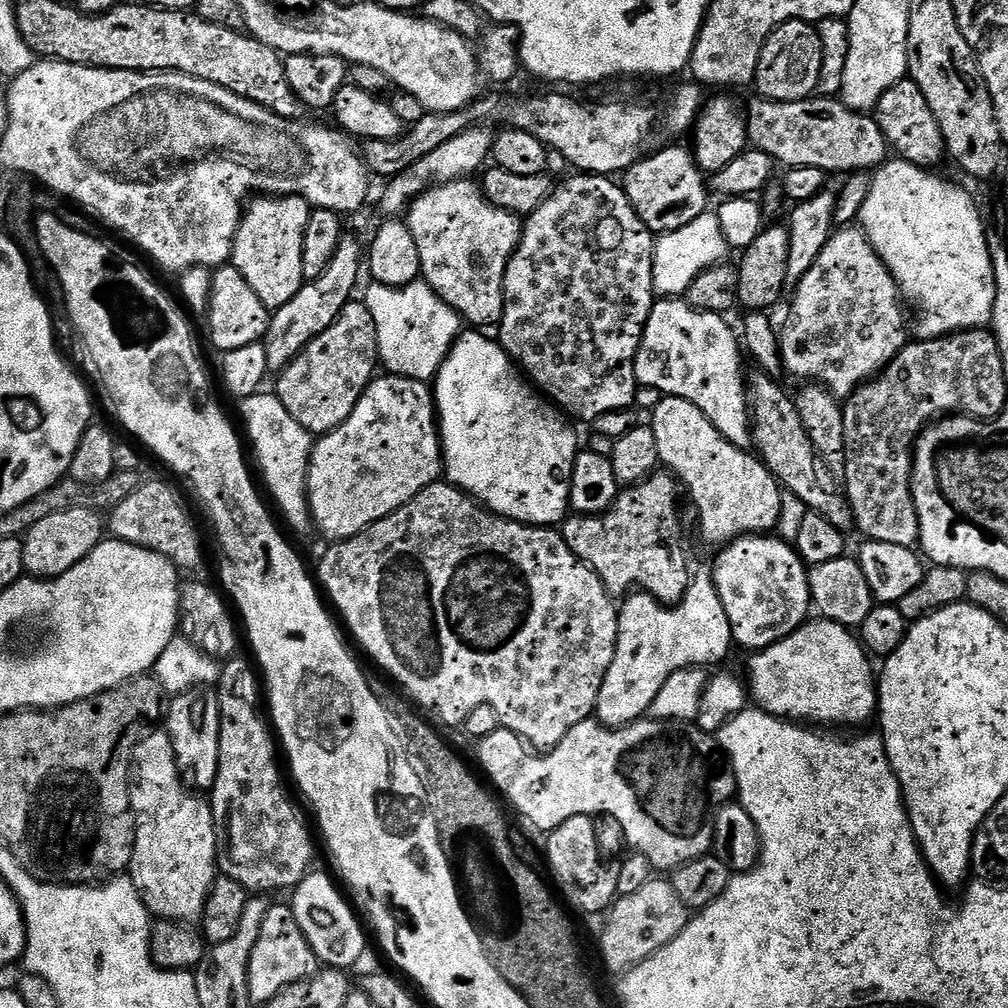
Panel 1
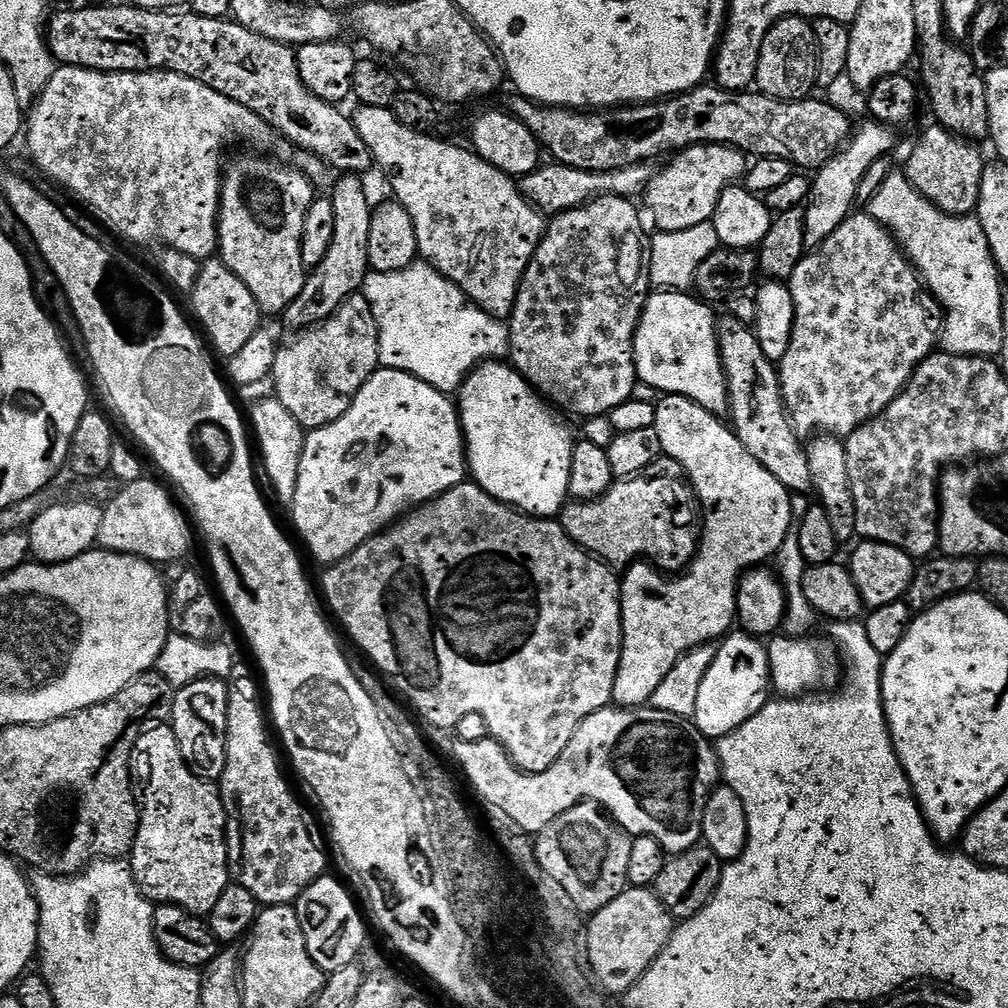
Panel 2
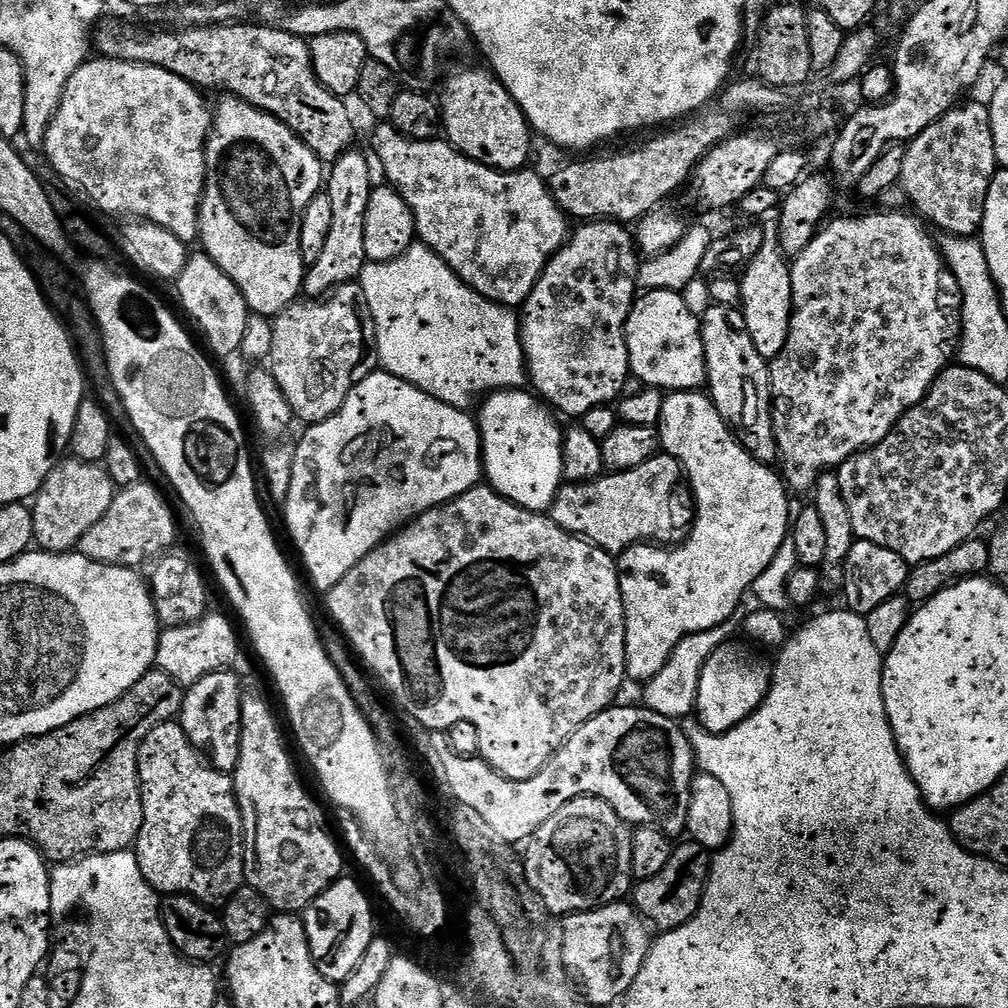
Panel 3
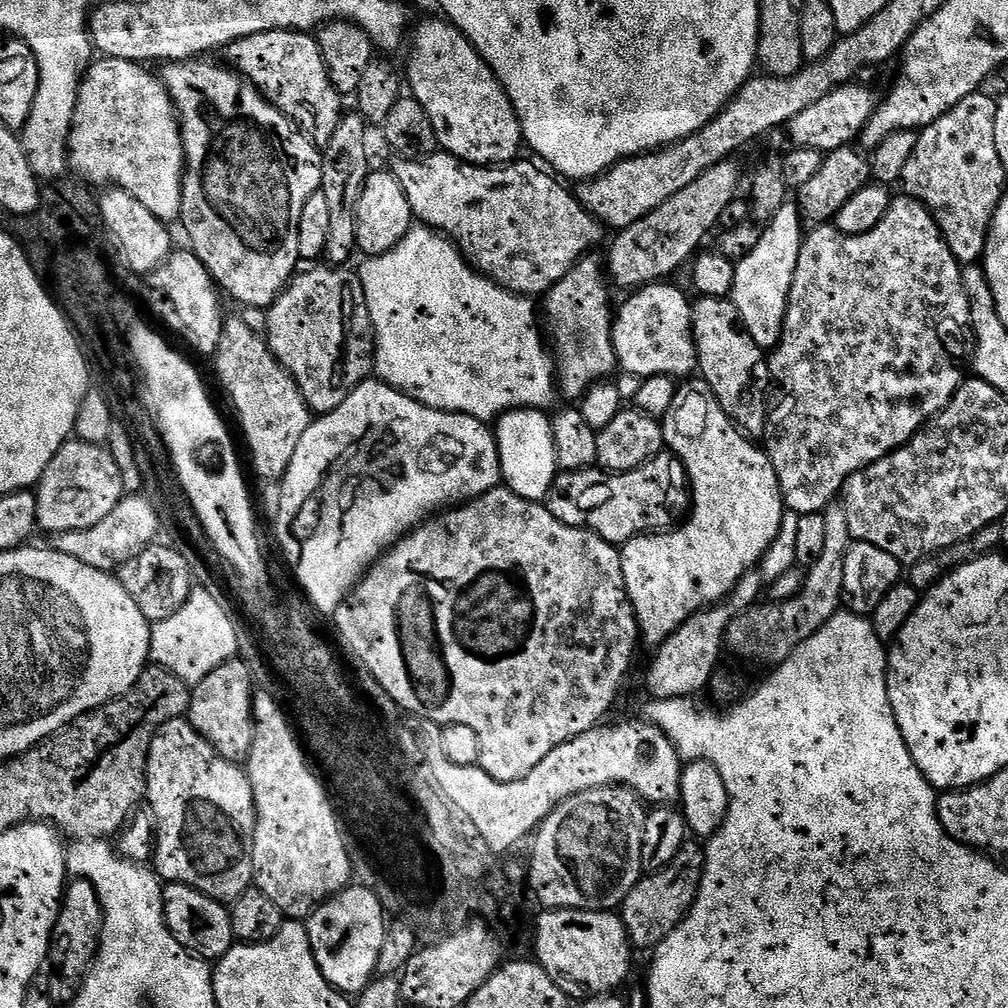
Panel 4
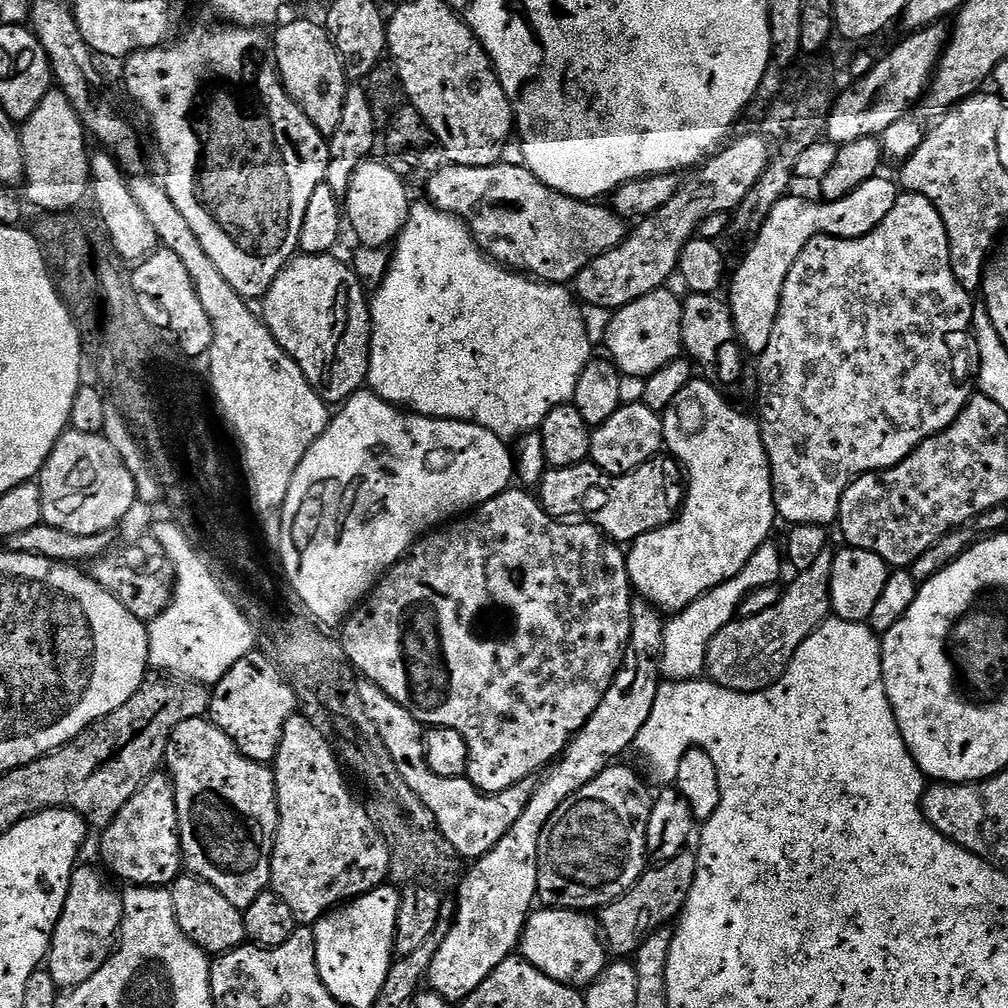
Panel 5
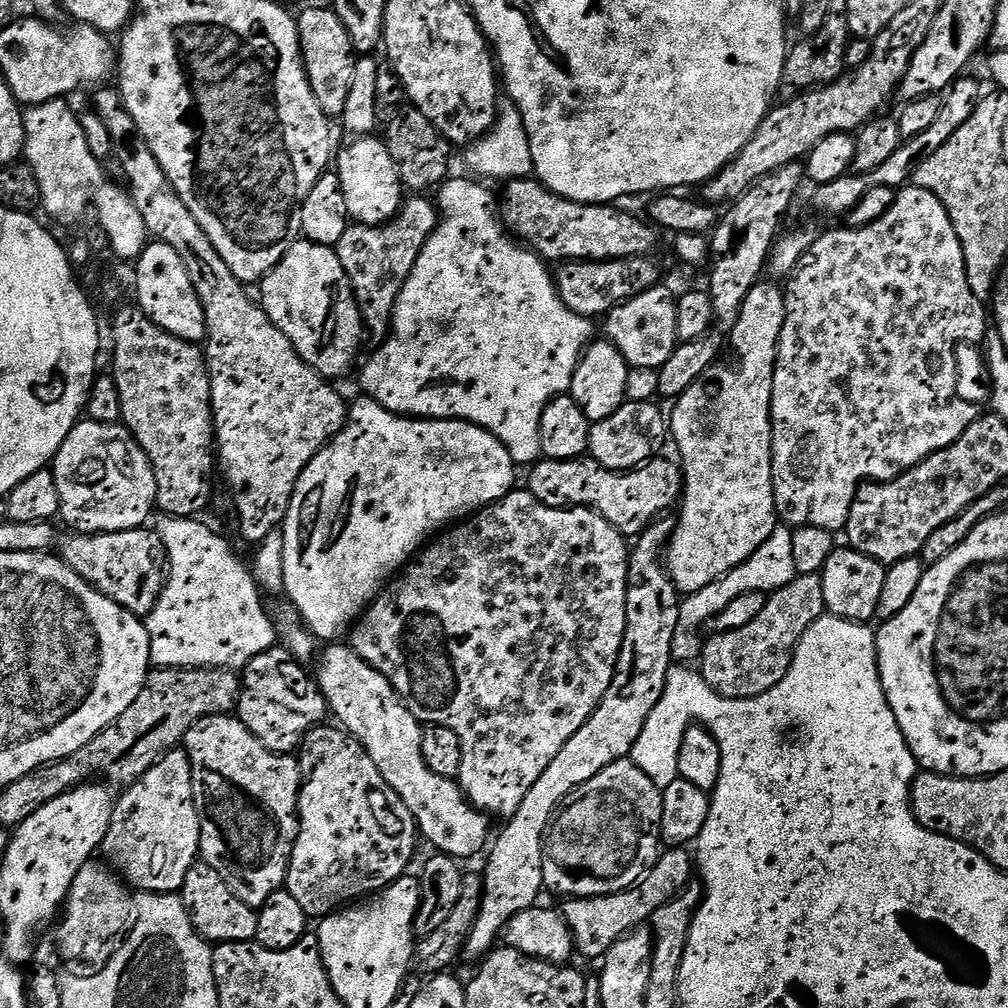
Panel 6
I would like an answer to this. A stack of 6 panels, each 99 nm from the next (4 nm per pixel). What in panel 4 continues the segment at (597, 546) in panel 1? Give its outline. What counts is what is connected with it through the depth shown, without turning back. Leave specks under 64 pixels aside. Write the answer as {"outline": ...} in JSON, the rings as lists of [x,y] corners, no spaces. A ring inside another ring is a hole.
{"outline":[[[661,454],[648,460],[633,472],[615,474],[599,467],[583,468],[581,472],[560,472],[550,486],[546,506],[558,522],[575,528],[586,528],[598,534],[606,542],[623,546],[636,536],[656,534],[673,527],[672,520],[683,521],[690,508],[690,481],[684,471],[684,464],[675,454]]]}

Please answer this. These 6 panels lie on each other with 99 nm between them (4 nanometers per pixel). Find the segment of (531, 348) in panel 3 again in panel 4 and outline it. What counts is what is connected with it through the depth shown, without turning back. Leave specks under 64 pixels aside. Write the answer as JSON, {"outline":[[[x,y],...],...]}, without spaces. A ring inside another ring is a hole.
{"outline":[[[589,254],[584,257],[584,259],[580,260],[578,263],[569,270],[569,272],[564,275],[560,281],[556,283],[555,286],[552,287],[551,290],[543,297],[542,303],[544,303],[544,308],[542,304],[542,320],[546,325],[546,336],[550,341],[551,351],[554,353],[554,363],[556,365],[556,375],[558,377],[558,392],[561,397],[565,396],[565,401],[568,402],[576,402],[587,394],[595,384],[599,384],[601,382],[607,381],[609,379],[608,376],[612,371],[617,371],[618,365],[616,362],[616,350],[614,348],[614,342],[612,341],[612,321],[614,319],[614,308],[611,308],[608,305],[608,288],[610,289],[610,280],[606,275],[605,265],[602,263],[601,257],[600,260],[596,257],[596,254]]]}

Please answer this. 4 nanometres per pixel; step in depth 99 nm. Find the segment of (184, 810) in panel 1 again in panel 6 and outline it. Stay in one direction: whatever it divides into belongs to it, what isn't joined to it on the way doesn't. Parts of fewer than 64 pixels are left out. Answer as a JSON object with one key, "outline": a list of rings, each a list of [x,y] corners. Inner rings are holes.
{"outline":[[[213,718],[195,724],[183,738],[182,751],[188,755],[188,765],[192,768],[192,801],[196,804],[196,814],[200,819],[199,859],[215,870],[232,893],[242,902],[246,902],[246,906],[258,910],[274,893],[285,887],[288,878],[288,859],[292,853],[292,843],[296,841],[296,832],[300,829],[300,821],[297,816],[302,783],[299,765],[291,755],[277,754],[269,751],[268,748],[263,748],[256,736],[238,718]]]}

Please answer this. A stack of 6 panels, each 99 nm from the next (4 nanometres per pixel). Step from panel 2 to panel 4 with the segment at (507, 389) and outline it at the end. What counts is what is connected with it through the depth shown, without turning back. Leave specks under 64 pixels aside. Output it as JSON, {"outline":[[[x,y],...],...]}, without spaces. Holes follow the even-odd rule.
{"outline":[[[515,408],[495,421],[494,435],[503,483],[522,498],[547,501],[550,486],[558,475],[551,419],[539,408]]]}

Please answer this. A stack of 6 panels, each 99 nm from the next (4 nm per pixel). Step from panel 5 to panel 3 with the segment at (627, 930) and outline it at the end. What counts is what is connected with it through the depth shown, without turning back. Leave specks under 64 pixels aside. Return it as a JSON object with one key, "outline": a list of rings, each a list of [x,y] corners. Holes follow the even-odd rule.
{"outline":[[[677,843],[665,868],[654,874],[654,878],[646,878],[635,885],[630,900],[636,911],[653,929],[660,928],[656,930],[661,933],[673,932],[678,926],[687,924],[694,918],[701,902],[704,901],[708,876],[712,872],[712,857],[713,853],[701,844]]]}

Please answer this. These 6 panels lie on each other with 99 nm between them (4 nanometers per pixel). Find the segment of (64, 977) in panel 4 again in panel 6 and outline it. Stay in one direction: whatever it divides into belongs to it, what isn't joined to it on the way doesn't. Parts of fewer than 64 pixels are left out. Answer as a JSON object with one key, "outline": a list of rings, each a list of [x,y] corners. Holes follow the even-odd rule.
{"outline":[[[88,861],[71,883],[56,932],[58,952],[66,962],[96,964],[95,966],[107,964],[116,949],[114,940],[120,934],[122,936],[131,923],[134,914],[131,891],[115,873],[103,868],[106,869],[103,861]]]}

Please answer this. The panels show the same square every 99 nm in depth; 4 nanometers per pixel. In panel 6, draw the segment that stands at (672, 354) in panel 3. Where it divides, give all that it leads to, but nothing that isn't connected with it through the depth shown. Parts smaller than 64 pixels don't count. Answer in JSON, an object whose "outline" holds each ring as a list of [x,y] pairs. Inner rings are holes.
{"outline":[[[657,286],[638,294],[625,304],[613,308],[603,321],[603,335],[612,343],[612,347],[620,353],[620,356],[629,369],[633,368],[661,368],[674,354],[677,343],[680,340],[678,334],[678,314],[676,313],[677,297],[665,286]]]}

